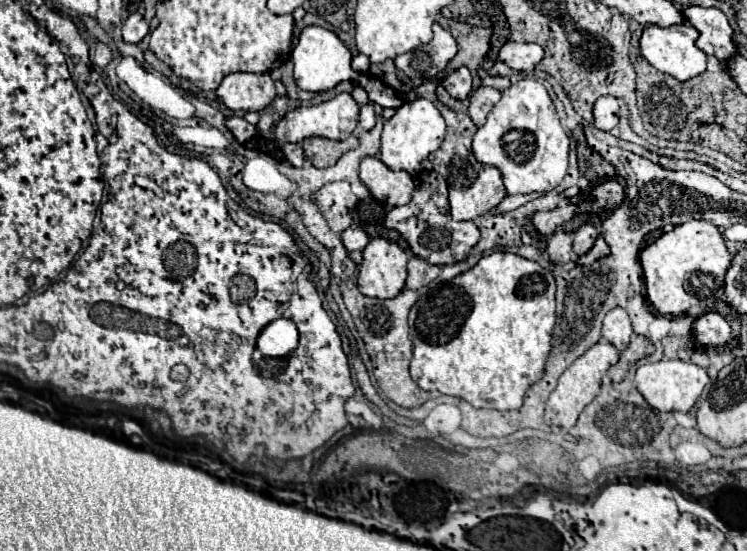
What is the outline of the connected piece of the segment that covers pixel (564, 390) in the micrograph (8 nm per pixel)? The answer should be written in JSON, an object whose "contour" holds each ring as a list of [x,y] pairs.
{"contour":[[[598,341],[594,347],[590,347],[584,355],[580,355],[558,379],[556,389],[550,393],[548,403],[546,403],[546,415],[544,421],[548,425],[560,425],[560,427],[572,427],[578,421],[578,415],[582,413],[582,409],[590,403],[590,399],[594,399],[594,395],[598,395],[600,391],[600,383],[602,377],[606,375],[606,371],[618,363],[620,359],[620,351],[608,343],[608,341]]]}

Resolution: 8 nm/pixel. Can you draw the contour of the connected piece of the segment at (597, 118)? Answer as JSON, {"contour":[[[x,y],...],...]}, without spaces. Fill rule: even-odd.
{"contour":[[[610,95],[594,103],[594,125],[600,131],[610,131],[618,125],[618,101]]]}

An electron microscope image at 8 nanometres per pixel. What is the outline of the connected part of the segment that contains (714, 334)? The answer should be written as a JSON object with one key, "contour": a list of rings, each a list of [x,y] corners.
{"contour":[[[710,311],[694,323],[694,333],[696,333],[698,343],[718,347],[718,345],[724,345],[730,339],[730,325],[724,317]]]}

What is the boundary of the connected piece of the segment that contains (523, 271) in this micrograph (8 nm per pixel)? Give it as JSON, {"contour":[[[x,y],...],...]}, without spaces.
{"contour":[[[496,251],[492,255],[482,257],[472,269],[456,275],[450,281],[444,281],[440,285],[436,285],[434,289],[430,289],[426,295],[422,295],[422,299],[418,299],[418,303],[410,309],[410,335],[412,335],[412,343],[414,343],[414,357],[410,363],[410,375],[412,379],[426,391],[438,391],[444,395],[454,395],[460,397],[464,401],[468,401],[474,407],[486,407],[486,409],[498,409],[498,411],[510,411],[510,409],[518,409],[522,407],[524,401],[524,393],[542,379],[544,375],[544,367],[548,361],[548,355],[552,351],[552,331],[556,325],[556,279],[552,275],[550,269],[542,267],[536,261],[530,261],[526,257],[520,257],[516,253],[502,253]]]}

